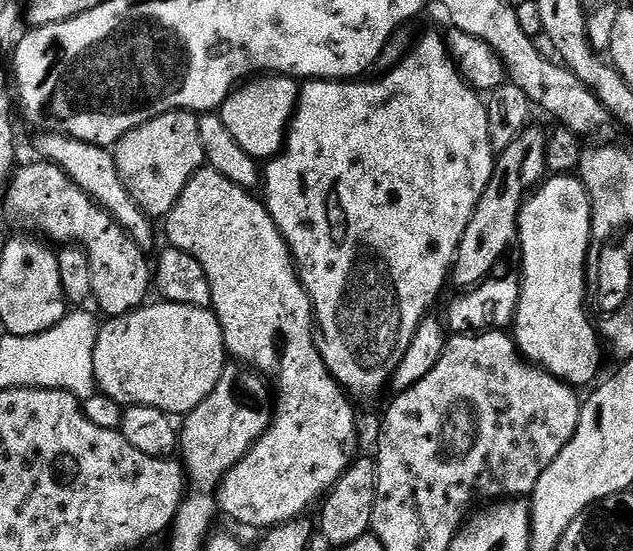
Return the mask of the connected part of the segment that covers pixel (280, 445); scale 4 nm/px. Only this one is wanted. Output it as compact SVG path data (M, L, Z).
M203 168L183 188L183 196L171 208L171 212L165 215L163 225L165 225L165 234L169 237L168 245L174 250L187 252L187 256L195 256L199 264L203 264L203 272L207 272L207 280L211 284L212 311L217 315L221 331L225 337L225 348L230 355L233 354L238 363L268 376L275 383L275 413L273 423L267 428L264 436L249 449L243 461L238 464L234 470L226 472L222 478L219 489L216 491L217 505L220 513L229 518L234 518L237 522L242 522L245 526L254 526L260 532L268 531L274 526L286 526L288 522L295 522L306 517L305 513L309 509L316 507L324 499L325 495L333 489L333 485L345 475L345 469L355 461L357 450L357 418L353 415L353 406L348 402L346 391L331 376L327 364L322 360L321 353L317 350L318 335L315 333L315 319L313 317L313 305L303 288L300 277L297 273L293 256L289 252L289 245L285 242L284 236L277 231L277 225L265 208L264 201L253 199L254 195L241 186L235 185L227 176L215 172L211 168Z

